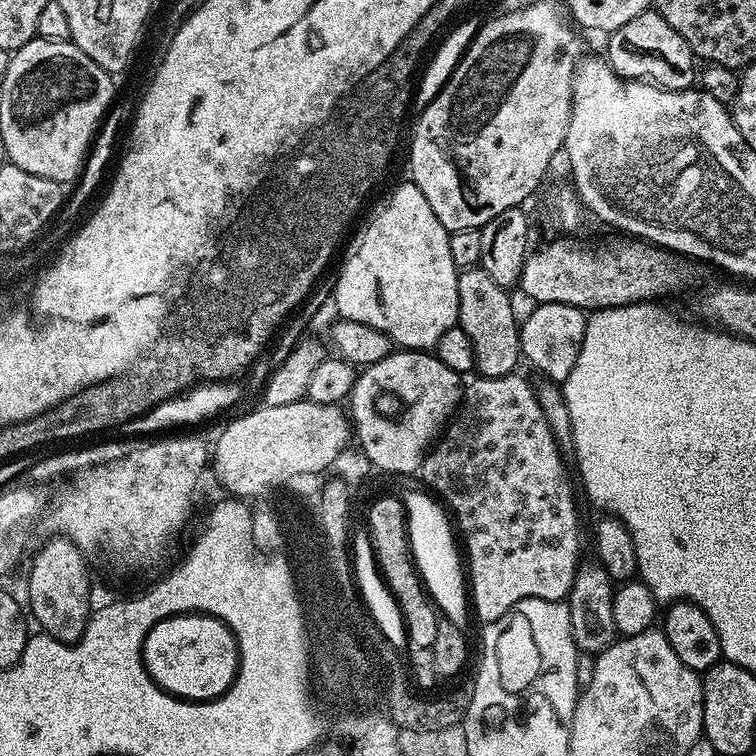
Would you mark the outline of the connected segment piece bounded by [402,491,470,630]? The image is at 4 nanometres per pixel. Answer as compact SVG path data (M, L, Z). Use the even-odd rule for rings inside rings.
M427 491L424 492L408 492L402 496L404 511L408 517L408 543L412 545L414 563L422 577L422 583L442 613L443 619L464 630L467 629L468 616L470 620L470 596L466 591L466 572L462 567L462 556L458 548L456 553L456 548L452 545L453 529L444 528L440 521L441 505Z

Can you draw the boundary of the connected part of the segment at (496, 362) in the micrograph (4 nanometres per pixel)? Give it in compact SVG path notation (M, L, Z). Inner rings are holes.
M483 268L463 269L457 273L459 318L458 326L466 331L474 345L475 371L484 377L511 375L520 362L518 320L514 318L509 291L498 286Z

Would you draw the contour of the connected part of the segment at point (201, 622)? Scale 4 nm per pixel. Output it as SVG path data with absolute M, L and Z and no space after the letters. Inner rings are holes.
M207 614L164 617L147 632L141 656L148 676L160 688L190 702L207 702L227 692L239 665L239 648L230 627Z

